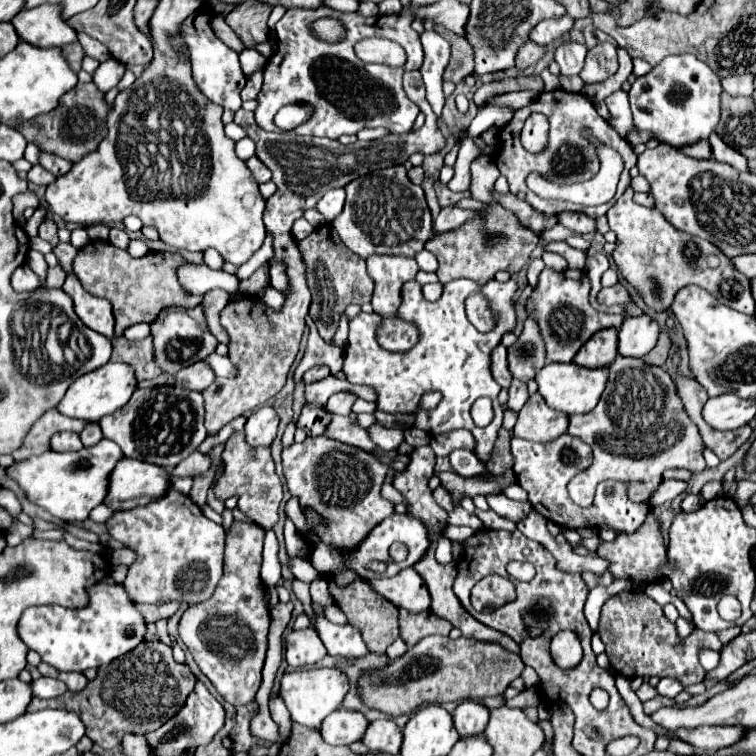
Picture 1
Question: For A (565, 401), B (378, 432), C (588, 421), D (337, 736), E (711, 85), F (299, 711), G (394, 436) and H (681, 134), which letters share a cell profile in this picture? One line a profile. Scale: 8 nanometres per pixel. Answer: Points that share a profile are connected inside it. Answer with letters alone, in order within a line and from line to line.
A
B G
C
D
E H
F

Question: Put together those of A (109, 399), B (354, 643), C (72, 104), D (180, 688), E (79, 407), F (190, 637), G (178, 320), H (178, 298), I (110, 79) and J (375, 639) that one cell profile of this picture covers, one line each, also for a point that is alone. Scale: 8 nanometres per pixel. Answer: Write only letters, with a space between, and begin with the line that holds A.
A E
B
C
D
F
G
H
I
J

